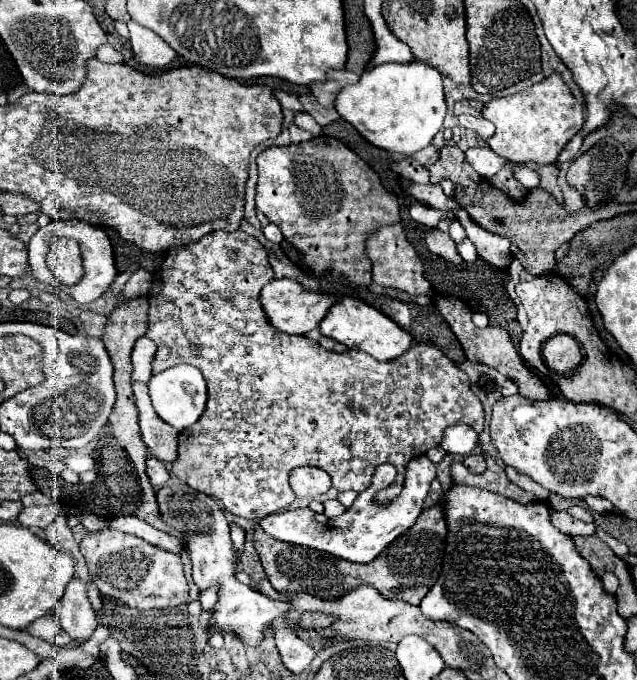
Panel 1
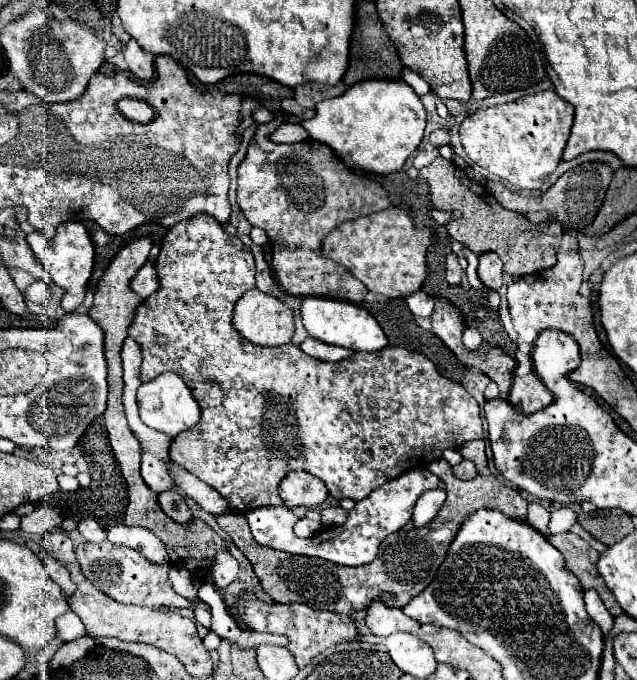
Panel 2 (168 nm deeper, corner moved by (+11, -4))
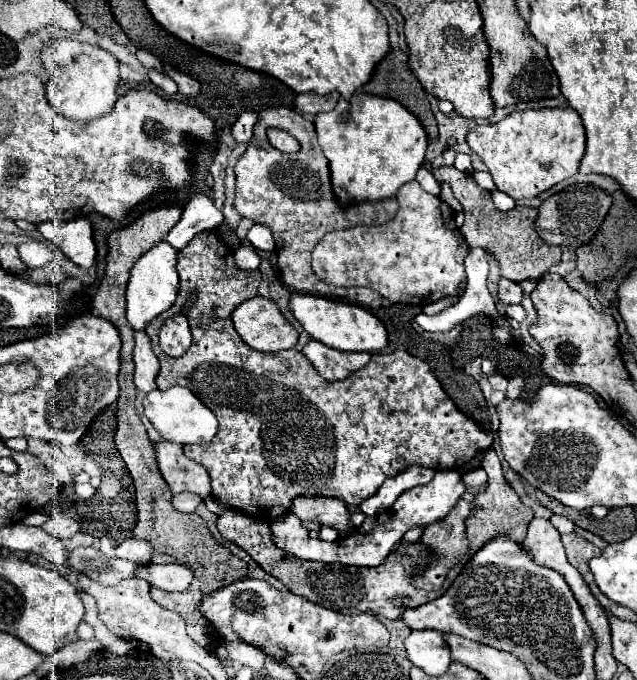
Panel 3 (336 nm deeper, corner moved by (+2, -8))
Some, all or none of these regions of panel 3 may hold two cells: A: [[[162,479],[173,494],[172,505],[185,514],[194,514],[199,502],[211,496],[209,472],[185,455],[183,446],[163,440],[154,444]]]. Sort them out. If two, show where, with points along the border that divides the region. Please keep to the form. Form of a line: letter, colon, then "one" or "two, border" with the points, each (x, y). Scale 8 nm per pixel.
A: two, border (174, 494), (188, 490), (196, 493), (202, 499)

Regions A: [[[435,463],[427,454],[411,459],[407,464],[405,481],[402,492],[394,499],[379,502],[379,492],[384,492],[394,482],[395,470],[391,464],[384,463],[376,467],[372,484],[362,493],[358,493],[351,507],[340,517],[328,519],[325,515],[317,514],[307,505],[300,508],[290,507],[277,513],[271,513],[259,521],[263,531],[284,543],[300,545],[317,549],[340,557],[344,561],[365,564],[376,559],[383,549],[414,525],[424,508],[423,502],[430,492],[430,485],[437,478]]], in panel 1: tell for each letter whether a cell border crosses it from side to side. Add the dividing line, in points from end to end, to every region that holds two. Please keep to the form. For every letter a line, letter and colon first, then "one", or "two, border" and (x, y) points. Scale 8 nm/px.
A: one

